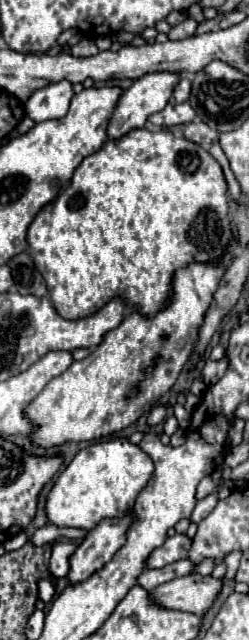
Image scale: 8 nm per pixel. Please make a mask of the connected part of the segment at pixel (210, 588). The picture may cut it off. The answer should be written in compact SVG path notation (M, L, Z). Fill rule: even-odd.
M182 576L174 578L150 592L150 600L166 610L184 610L202 616L210 610L216 596L222 590L222 582L212 576Z

